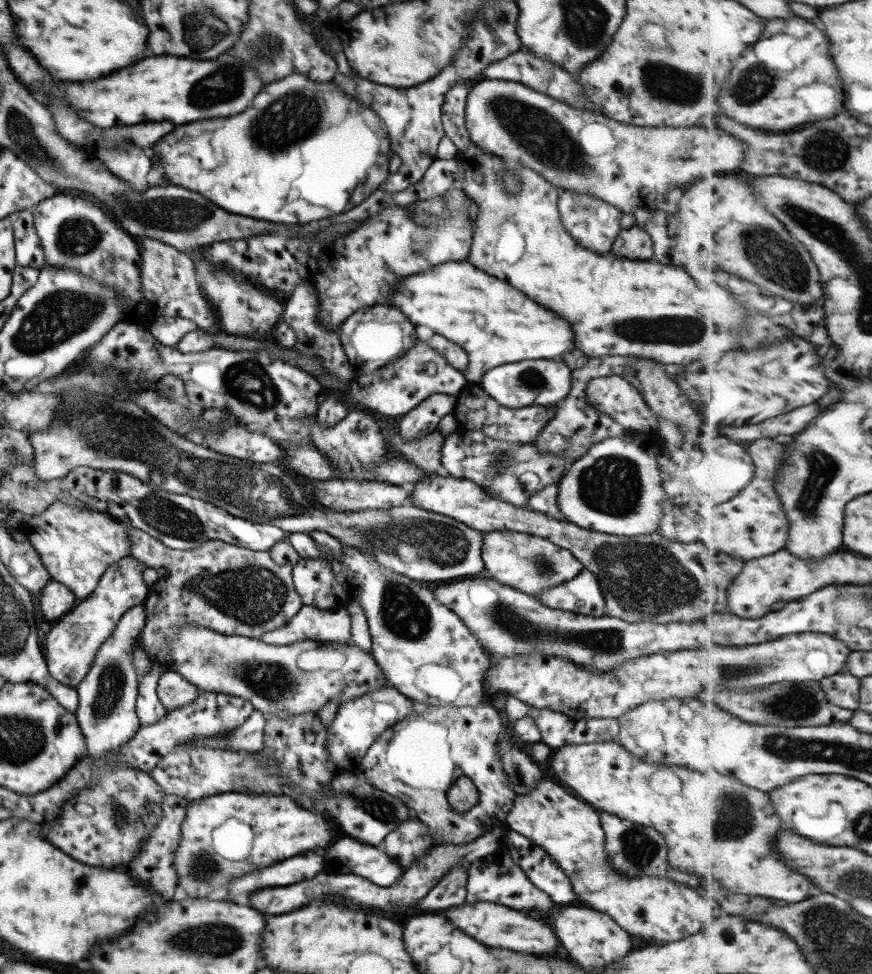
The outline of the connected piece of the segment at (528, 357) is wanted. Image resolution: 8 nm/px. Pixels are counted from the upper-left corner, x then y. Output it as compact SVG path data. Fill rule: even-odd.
M445 262L425 270L421 274L411 274L393 285L389 305L405 314L414 327L425 327L432 333L441 335L457 343L467 354L468 366L462 375L469 383L479 383L483 374L490 369L511 362L553 359L565 350L573 348L573 336L569 324L549 310L537 306L529 298L521 296L517 290L509 288L505 282L483 274L467 262Z

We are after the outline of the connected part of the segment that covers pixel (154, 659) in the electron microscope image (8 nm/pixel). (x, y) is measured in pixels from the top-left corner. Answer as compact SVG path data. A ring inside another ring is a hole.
M126 526L126 533L130 540L129 556L145 564L145 567L167 568L167 575L158 579L149 587L143 602L145 611L145 626L140 632L139 645L147 655L149 668L138 682L138 693L135 701L135 710L141 725L155 724L167 713L156 695L156 682L159 675L172 670L170 655L170 640L176 636L178 628L192 624L208 628L217 634L237 635L257 639L264 632L275 630L302 607L300 596L296 593L292 583L292 567L289 564L279 566L275 564L268 551L254 551L227 544L220 540L205 540L199 546L189 550L175 550L167 548L152 536L136 528Z

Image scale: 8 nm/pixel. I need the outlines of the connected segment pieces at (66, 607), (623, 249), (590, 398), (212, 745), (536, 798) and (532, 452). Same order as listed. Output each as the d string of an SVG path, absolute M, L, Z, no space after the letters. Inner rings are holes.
M48 580L37 597L41 614L54 622L73 608L76 596L60 582Z
M633 225L618 232L610 252L631 260L646 260L652 256L652 240L643 227Z
M619 375L591 379L587 383L584 399L591 408L606 414L627 431L647 433L657 430L657 417L654 412L645 404L638 390Z
M254 710L241 726L237 726L237 728L234 728L233 730L229 730L228 732L224 732L224 734L217 734L217 736L196 736L191 737L190 739L187 739L186 742L181 742L181 744L177 745L183 745L183 743L188 744L188 746L195 746L195 747L205 747L207 749L227 749L229 751L240 751L244 750L245 752L255 752L261 750L262 747L262 738L264 737L264 724L267 719L267 716L263 714L262 712L259 712L258 710Z
M545 780L539 781L535 789L527 794L517 794L506 817L503 829L511 830L523 838L533 842L541 850L547 852L564 872L571 883L576 900L585 902L589 908L607 914L628 935L635 938L651 938L651 942L675 942L683 940L696 932L699 932L706 922L711 920L716 924L718 918L723 915L720 902L717 899L707 899L697 896L691 888L694 886L679 886L675 881L659 878L658 876L640 876L639 878L626 878L618 874L610 866L610 859L604 854L604 832L599 822L598 811L587 805L584 801L577 800L567 793L567 789L556 786Z
M458 427L453 433L443 436L441 466L444 475L451 475L474 482L487 494L514 504L517 508L529 509L528 498L548 484L556 484L564 473L566 462L572 462L561 453L552 455L538 451L532 443L492 440L480 431Z

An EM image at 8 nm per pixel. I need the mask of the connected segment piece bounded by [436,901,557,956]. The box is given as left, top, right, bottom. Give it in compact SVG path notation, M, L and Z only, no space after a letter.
M485 901L475 902L475 904L465 902L465 904L451 906L451 908L436 912L445 916L467 936L471 936L473 940L477 940L485 946L497 946L497 948L507 948L507 950L527 952L527 954L537 952L539 956L551 956L551 952L557 946L557 940L555 940L549 926L541 924L539 920L531 920L531 918L519 914L517 910L511 910L511 908L505 908L505 906L499 904L491 904L491 902Z

